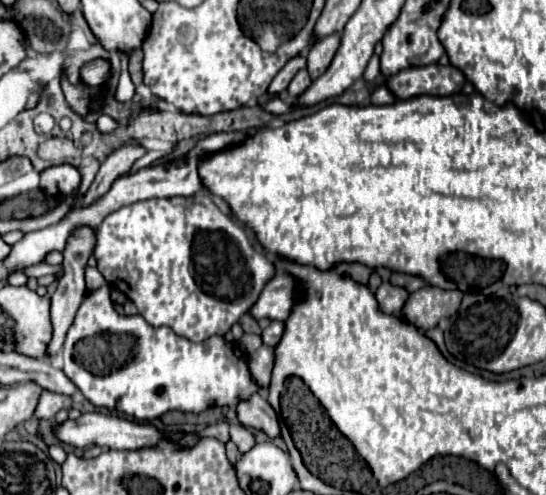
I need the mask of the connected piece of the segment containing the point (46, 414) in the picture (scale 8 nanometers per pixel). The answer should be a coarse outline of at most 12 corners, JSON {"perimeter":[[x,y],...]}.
{"perimeter":[[42,391],[34,417],[54,419],[72,405],[72,397]]}

